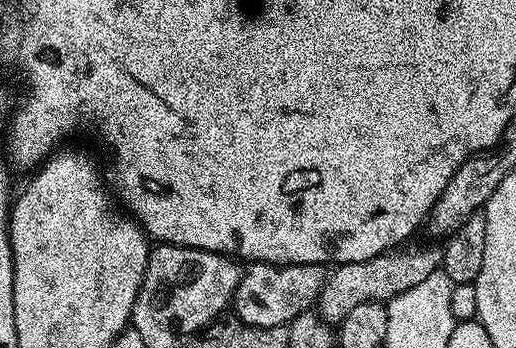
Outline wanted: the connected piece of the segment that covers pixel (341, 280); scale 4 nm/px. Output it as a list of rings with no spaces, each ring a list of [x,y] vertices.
[[[410,247],[405,249],[391,249],[382,255],[372,257],[368,261],[355,263],[339,263],[326,276],[324,289],[318,294],[316,304],[317,314],[323,321],[331,325],[338,325],[344,321],[353,308],[368,302],[389,303],[397,295],[408,293],[420,285],[430,273],[439,270],[442,265],[442,247]]]

